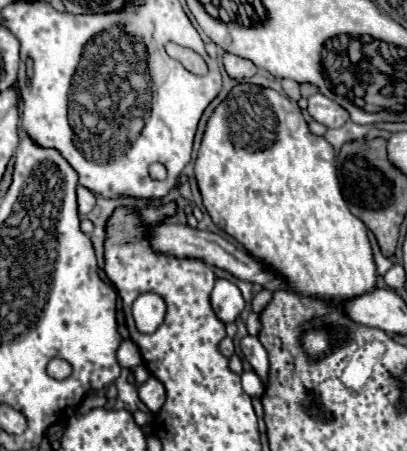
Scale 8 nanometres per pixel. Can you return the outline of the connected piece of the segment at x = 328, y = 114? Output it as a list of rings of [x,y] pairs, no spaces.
[[[320,91],[308,97],[308,113],[326,127],[342,127],[348,121],[348,111]]]

